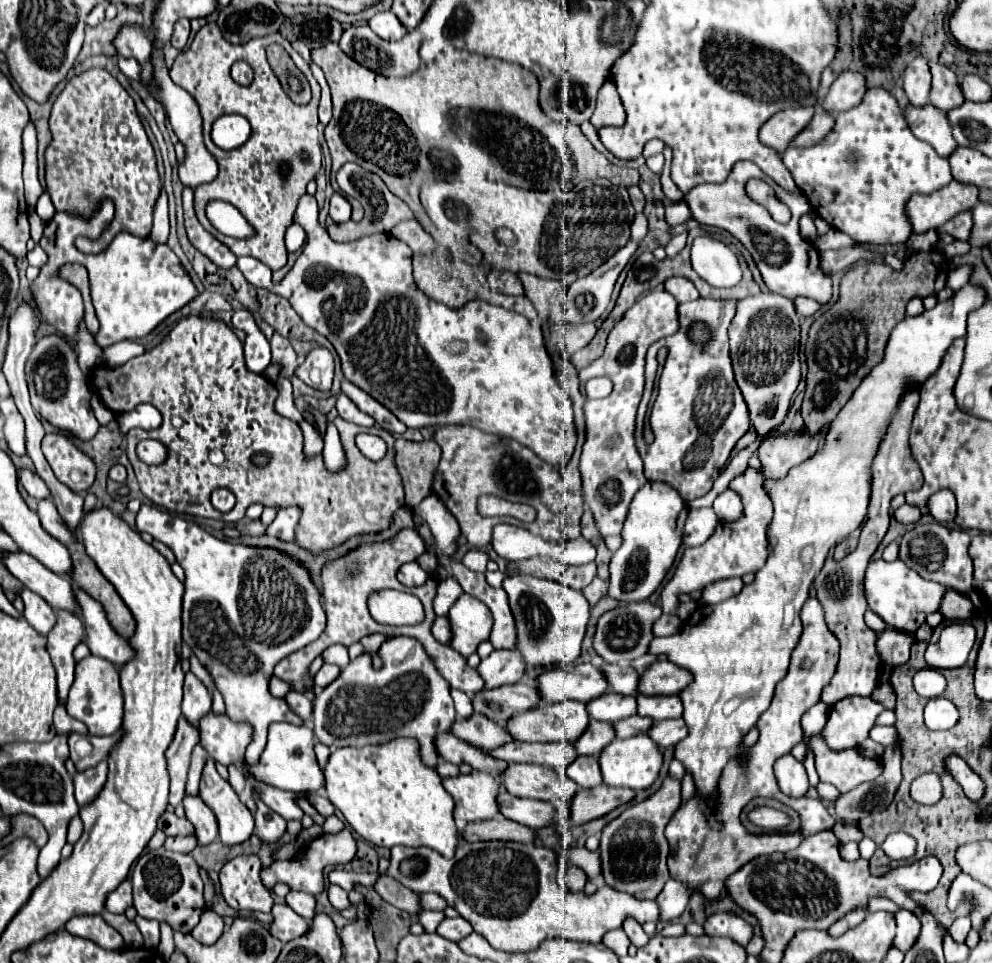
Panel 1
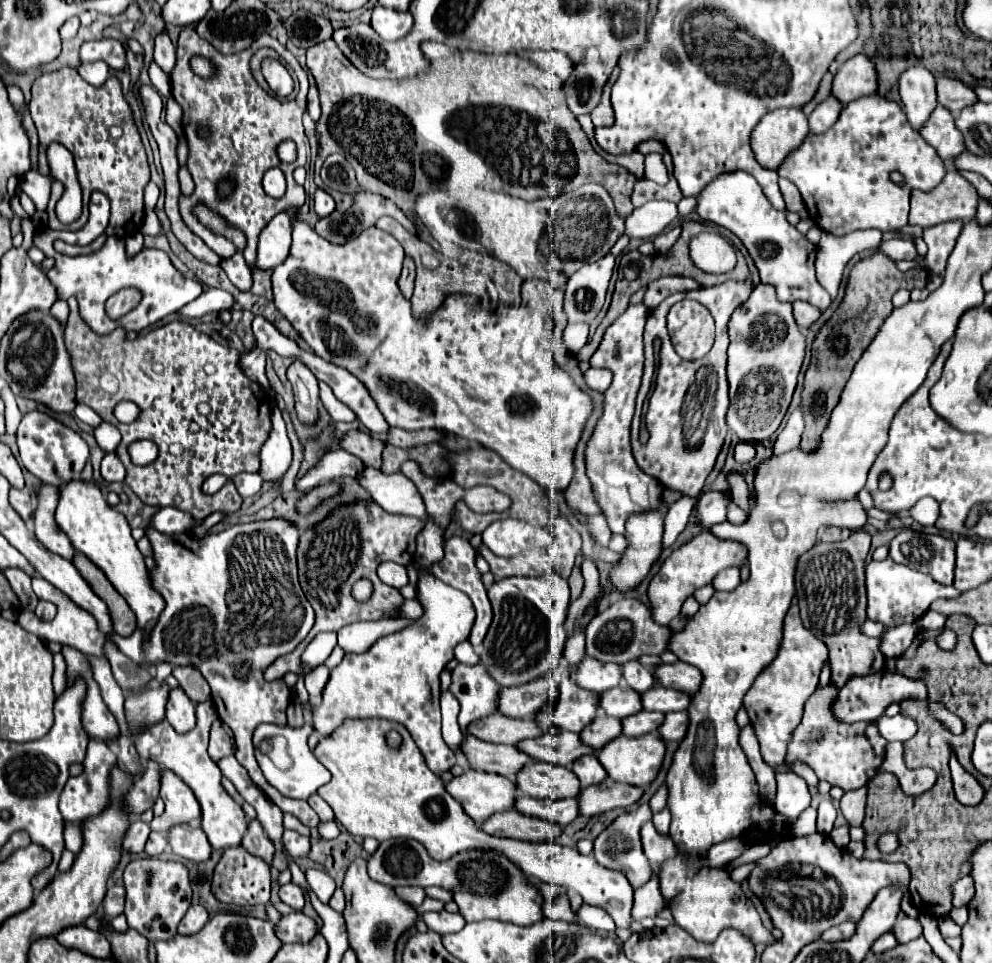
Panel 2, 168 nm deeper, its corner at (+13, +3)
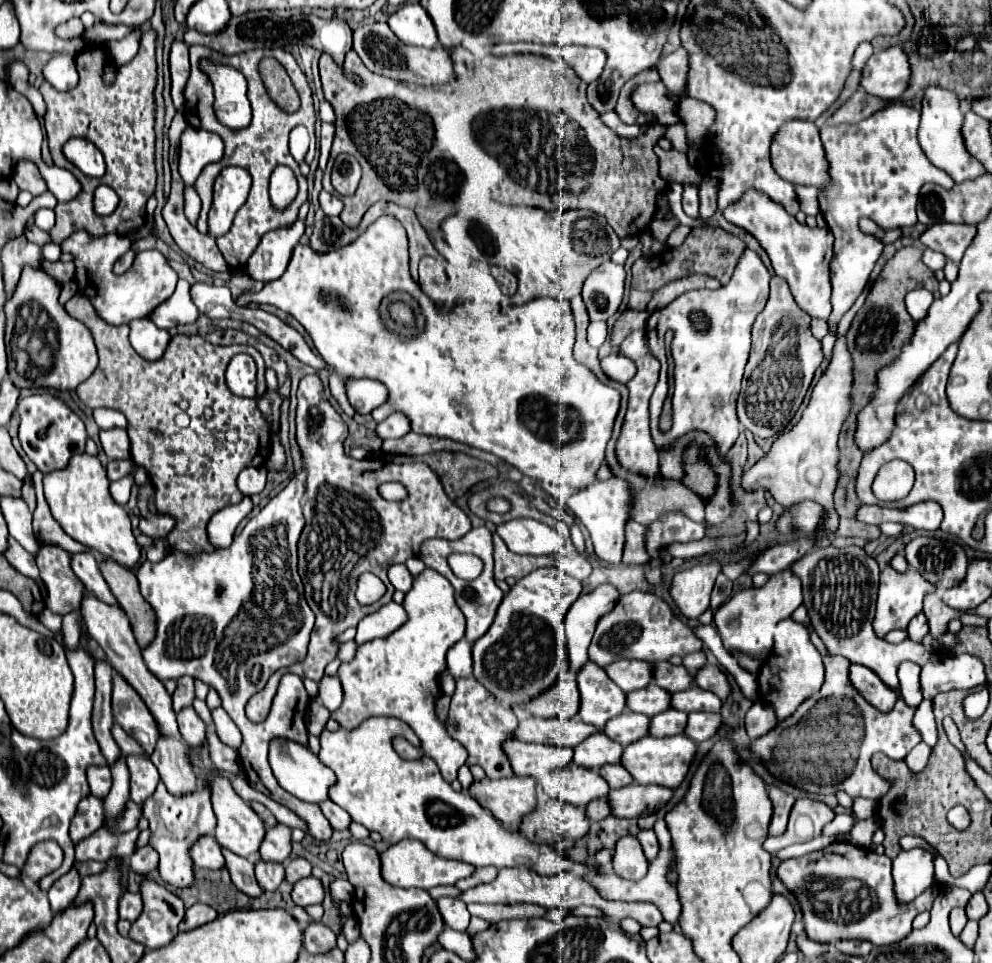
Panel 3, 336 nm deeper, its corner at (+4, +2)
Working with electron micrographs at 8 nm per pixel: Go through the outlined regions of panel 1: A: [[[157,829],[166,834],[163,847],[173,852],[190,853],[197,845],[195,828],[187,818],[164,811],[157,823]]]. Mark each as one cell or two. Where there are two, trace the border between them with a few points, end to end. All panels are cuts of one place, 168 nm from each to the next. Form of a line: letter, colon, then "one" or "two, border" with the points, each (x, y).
A: two, border (166, 837), (175, 835), (191, 835), (194, 837)

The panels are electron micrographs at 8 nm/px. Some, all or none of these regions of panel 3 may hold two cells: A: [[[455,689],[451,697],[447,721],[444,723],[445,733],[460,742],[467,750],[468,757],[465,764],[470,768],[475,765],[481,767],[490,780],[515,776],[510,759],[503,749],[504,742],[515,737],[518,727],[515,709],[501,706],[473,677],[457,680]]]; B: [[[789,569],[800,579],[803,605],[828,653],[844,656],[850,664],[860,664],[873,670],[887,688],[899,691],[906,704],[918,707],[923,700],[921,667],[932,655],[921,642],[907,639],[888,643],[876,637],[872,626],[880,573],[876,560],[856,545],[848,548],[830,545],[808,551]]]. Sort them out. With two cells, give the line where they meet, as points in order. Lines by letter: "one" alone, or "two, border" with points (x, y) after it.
A: one
B: two, border (920, 667), (914, 661), (905, 660), (897, 668), (896, 675), (899, 690)

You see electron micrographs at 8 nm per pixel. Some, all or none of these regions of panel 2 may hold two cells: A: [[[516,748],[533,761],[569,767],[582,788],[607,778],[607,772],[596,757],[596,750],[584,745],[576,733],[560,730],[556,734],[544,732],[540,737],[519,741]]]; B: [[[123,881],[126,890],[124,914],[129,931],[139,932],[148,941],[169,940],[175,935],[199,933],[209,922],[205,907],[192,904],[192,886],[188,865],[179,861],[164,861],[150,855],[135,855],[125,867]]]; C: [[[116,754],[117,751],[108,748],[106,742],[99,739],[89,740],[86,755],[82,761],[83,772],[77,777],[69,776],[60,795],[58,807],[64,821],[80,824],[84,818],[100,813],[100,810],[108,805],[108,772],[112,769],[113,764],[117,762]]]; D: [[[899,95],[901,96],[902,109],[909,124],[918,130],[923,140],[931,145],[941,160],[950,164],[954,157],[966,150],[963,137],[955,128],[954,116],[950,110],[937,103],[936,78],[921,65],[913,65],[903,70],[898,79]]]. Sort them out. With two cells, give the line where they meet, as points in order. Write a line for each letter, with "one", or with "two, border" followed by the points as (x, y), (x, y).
A: two, border (595, 754), (587, 753), (579, 756), (569, 767)
B: two, border (191, 903), (178, 923), (178, 933)
C: one
D: two, border (938, 107), (930, 113), (918, 129)

